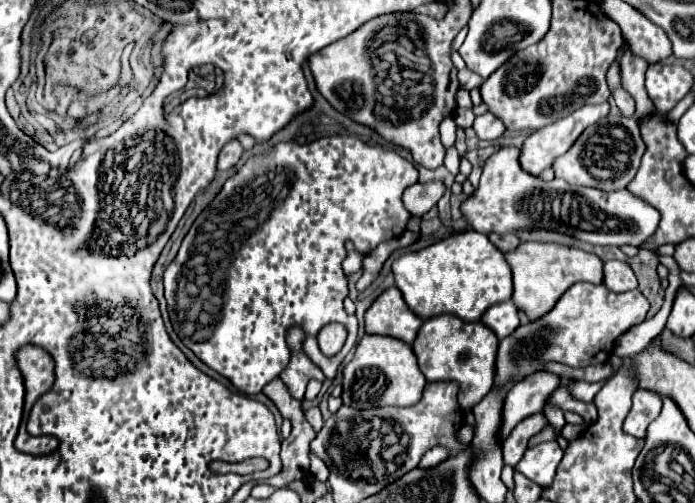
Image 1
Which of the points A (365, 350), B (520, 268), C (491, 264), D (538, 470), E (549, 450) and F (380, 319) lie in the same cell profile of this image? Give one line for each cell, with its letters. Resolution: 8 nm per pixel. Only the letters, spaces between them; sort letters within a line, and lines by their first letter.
A
B
C
D E
F

